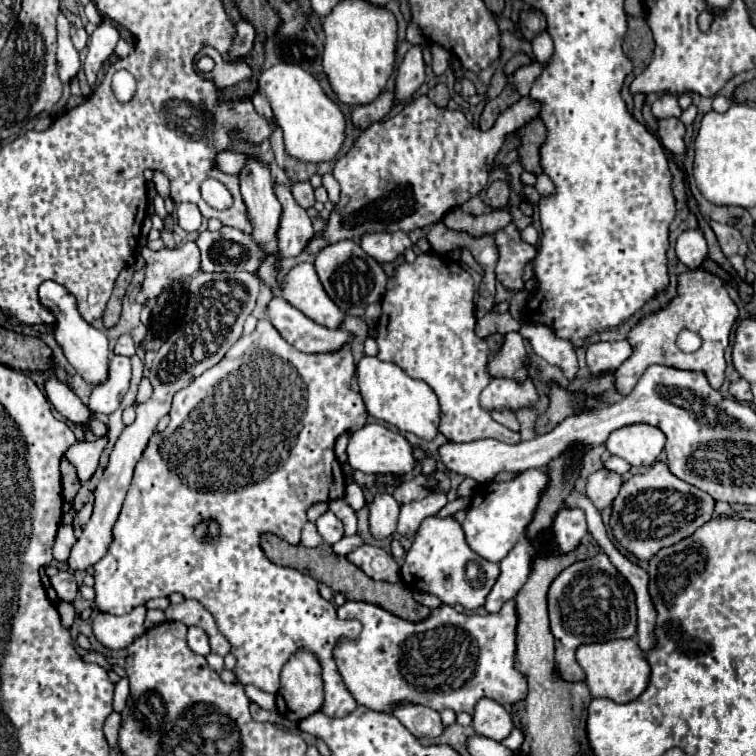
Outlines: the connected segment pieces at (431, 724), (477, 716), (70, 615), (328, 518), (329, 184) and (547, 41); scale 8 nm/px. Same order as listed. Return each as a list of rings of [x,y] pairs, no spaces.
[[[398,703],[392,707],[390,713],[396,719],[400,719],[400,723],[418,739],[422,737],[434,739],[434,737],[440,737],[444,731],[440,713],[430,707],[414,705],[414,703]]]
[[[480,699],[474,709],[472,727],[478,735],[484,735],[494,741],[504,741],[512,733],[514,723],[510,713],[500,703],[492,699]]]
[[[60,601],[60,603],[58,603],[58,613],[60,613],[60,617],[62,617],[64,627],[70,627],[70,625],[74,623],[74,619],[76,619],[76,611],[74,611],[74,605],[72,605],[72,603]]]
[[[326,511],[324,515],[318,517],[318,533],[322,535],[322,539],[328,545],[334,545],[336,541],[340,541],[344,537],[342,521],[332,511]]]
[[[324,175],[324,187],[328,191],[328,197],[332,201],[332,205],[336,205],[336,201],[340,199],[340,185],[334,179],[334,175]]]
[[[542,31],[540,35],[536,35],[536,39],[532,41],[532,51],[534,51],[534,57],[540,65],[544,65],[550,55],[552,55],[552,39],[546,31]]]

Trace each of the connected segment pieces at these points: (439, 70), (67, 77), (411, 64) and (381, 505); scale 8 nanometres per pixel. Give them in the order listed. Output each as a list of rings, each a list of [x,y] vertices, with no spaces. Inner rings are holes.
[[[436,43],[430,45],[430,51],[432,51],[432,71],[434,71],[434,75],[442,75],[448,69],[450,53]]]
[[[58,15],[58,73],[62,83],[70,83],[80,71],[80,57],[70,41],[70,25],[68,19]]]
[[[412,47],[402,65],[398,67],[396,75],[396,89],[394,89],[394,99],[404,101],[406,97],[412,97],[420,85],[424,83],[424,61],[422,61],[422,49]]]
[[[376,495],[374,501],[370,503],[370,533],[374,539],[386,539],[396,531],[396,521],[400,513],[400,503],[388,495]]]

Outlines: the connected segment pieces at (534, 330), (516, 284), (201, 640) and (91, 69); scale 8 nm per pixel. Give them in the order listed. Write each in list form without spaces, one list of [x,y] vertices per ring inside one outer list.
[[[522,325],[520,335],[530,343],[532,351],[542,357],[544,361],[558,365],[566,379],[572,381],[578,373],[578,361],[576,353],[570,341],[566,339],[556,339],[554,331],[546,325]]]
[[[512,223],[500,229],[494,235],[494,239],[500,253],[496,265],[496,279],[510,291],[522,291],[524,289],[522,271],[534,259],[536,249],[522,241],[520,231]]]
[[[188,627],[188,647],[198,653],[198,655],[208,655],[210,645],[208,645],[208,635],[200,627]]]
[[[104,21],[88,39],[88,53],[84,59],[84,73],[88,79],[88,85],[96,83],[96,73],[102,68],[102,63],[114,53],[116,43],[120,35],[114,29],[112,23]]]

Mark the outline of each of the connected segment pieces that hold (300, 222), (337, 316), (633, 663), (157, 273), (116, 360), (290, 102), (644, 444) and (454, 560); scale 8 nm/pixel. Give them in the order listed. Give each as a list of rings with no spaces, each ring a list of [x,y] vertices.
[[[276,185],[276,197],[282,203],[282,221],[280,221],[280,229],[278,229],[280,253],[284,257],[296,257],[306,249],[308,241],[314,237],[312,221],[310,221],[306,209],[302,209],[294,201],[288,187]]]
[[[300,263],[290,269],[282,287],[282,297],[318,325],[328,329],[338,329],[342,325],[344,313],[320,285],[312,263]]]
[[[616,639],[608,643],[592,643],[582,645],[576,651],[576,659],[586,673],[586,685],[592,697],[606,697],[616,703],[630,703],[638,699],[648,687],[650,665],[638,647],[636,639]]]
[[[194,241],[184,243],[178,249],[160,249],[160,251],[150,251],[146,261],[146,277],[140,285],[140,291],[136,295],[136,303],[154,303],[156,297],[164,291],[166,285],[172,281],[184,277],[184,275],[194,275],[200,265],[200,253]]]
[[[114,355],[110,359],[110,377],[106,383],[96,385],[88,399],[88,407],[94,413],[110,415],[120,407],[122,397],[130,387],[130,359]]]
[[[278,63],[260,75],[258,85],[260,93],[264,93],[272,105],[274,117],[284,133],[286,153],[290,157],[302,163],[322,163],[336,157],[346,137],[346,121],[340,107],[324,95],[322,87],[310,73],[298,65]]]
[[[636,423],[612,431],[606,441],[606,449],[612,455],[626,459],[634,467],[648,467],[656,463],[664,443],[666,435],[658,427]]]
[[[454,517],[424,519],[402,565],[402,579],[408,587],[412,587],[414,591],[436,595],[446,605],[460,603],[468,611],[484,605],[498,575],[500,565],[488,563],[468,547],[468,543],[464,541],[462,525]]]

